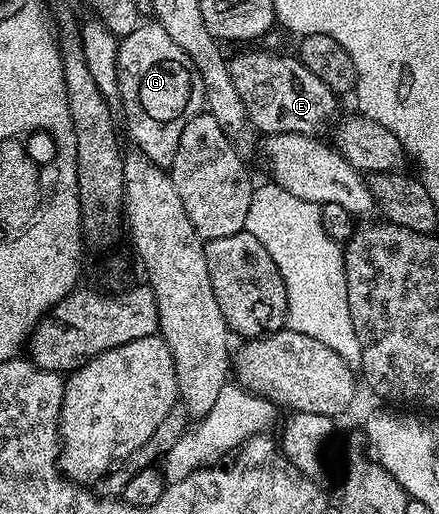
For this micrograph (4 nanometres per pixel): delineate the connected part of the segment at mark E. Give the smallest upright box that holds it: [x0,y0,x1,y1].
[228,54,339,135]

